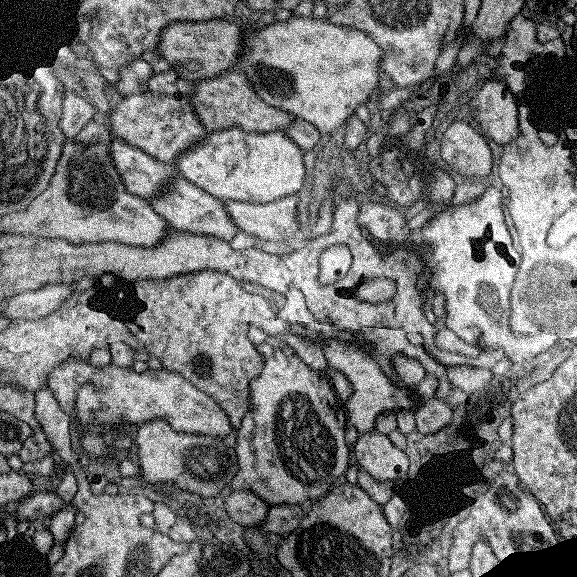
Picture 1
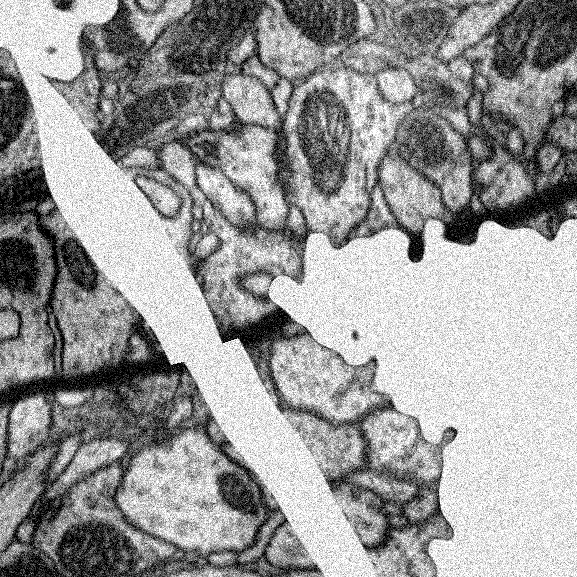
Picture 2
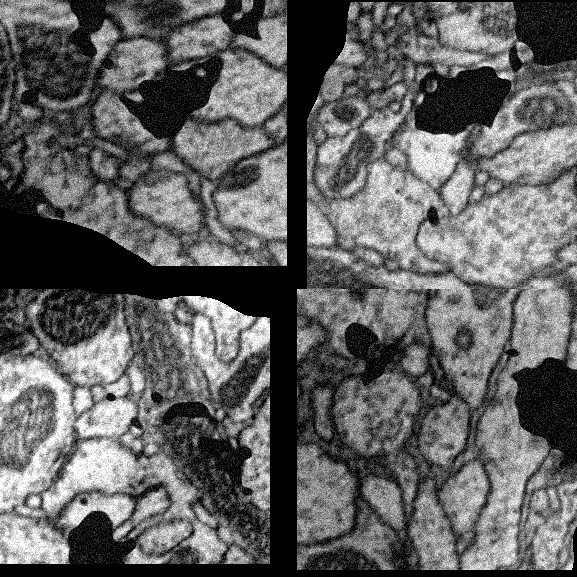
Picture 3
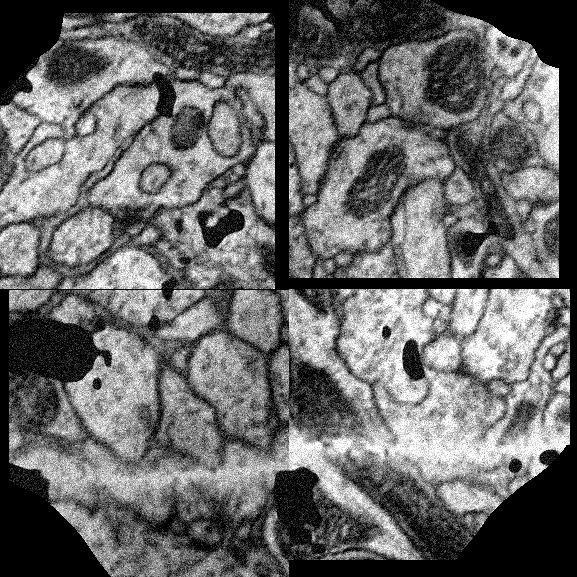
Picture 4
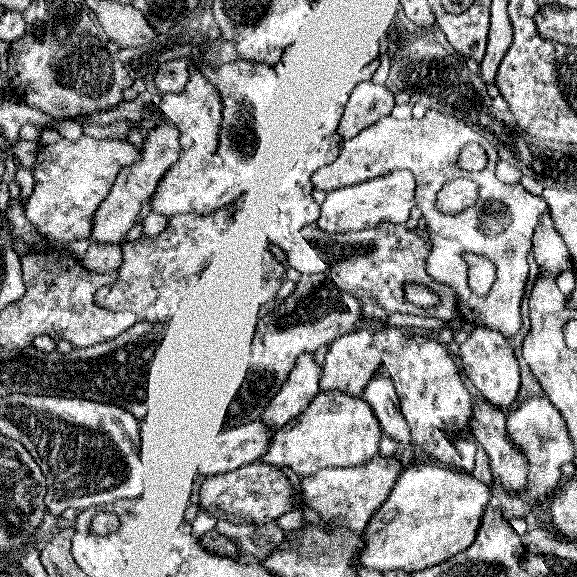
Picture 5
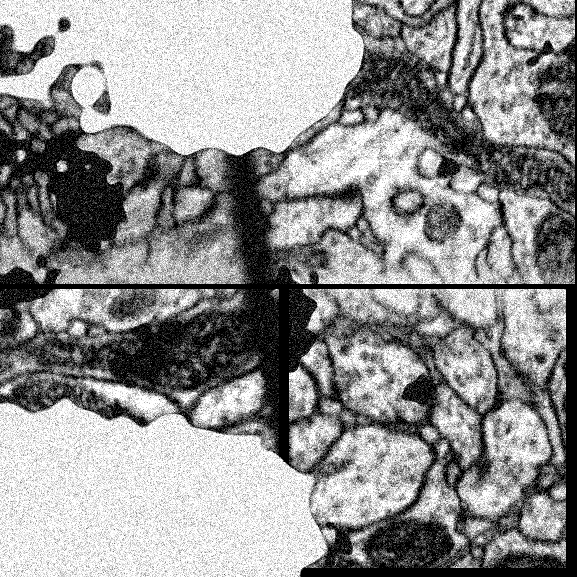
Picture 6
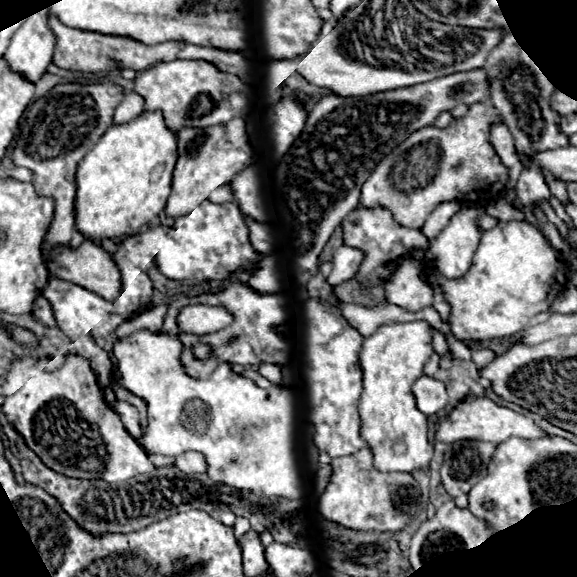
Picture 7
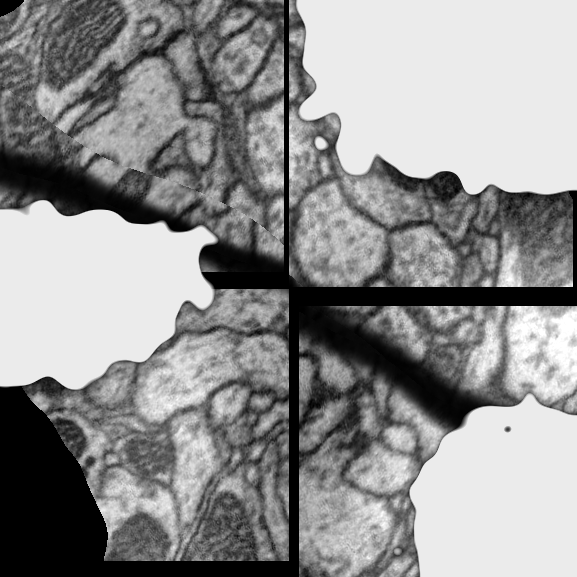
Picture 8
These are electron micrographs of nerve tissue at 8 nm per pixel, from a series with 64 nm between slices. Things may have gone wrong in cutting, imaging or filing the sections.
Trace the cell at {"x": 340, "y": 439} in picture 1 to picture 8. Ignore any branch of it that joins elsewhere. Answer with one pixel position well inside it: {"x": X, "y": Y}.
{"x": 276, "y": 294}

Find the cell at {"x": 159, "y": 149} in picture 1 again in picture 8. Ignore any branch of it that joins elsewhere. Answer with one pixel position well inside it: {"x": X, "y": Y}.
{"x": 422, "y": 257}

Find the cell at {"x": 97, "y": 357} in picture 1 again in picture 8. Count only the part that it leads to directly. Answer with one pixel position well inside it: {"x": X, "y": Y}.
{"x": 339, "y": 537}

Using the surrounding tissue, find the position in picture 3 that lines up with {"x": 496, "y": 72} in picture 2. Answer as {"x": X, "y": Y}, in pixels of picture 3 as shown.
{"x": 507, "y": 29}

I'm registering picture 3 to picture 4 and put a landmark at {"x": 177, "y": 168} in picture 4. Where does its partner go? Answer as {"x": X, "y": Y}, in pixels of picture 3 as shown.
{"x": 464, "y": 312}

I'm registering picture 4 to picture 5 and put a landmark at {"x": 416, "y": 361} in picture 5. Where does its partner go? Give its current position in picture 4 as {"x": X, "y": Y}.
{"x": 138, "y": 279}

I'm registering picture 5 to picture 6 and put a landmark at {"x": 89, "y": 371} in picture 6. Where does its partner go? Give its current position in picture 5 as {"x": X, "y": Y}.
{"x": 56, "y": 390}

